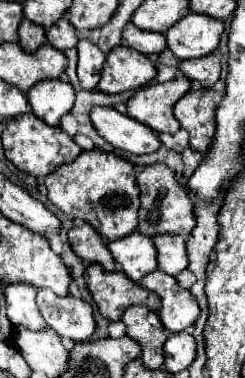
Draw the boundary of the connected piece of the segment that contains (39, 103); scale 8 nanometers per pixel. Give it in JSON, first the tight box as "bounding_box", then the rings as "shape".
{"bounding_box":[27,79,75,127],"shape":[[[61,79],[43,81],[31,87],[31,91],[27,93],[27,99],[31,103],[33,115],[57,127],[75,103],[75,89],[71,83]]]}

